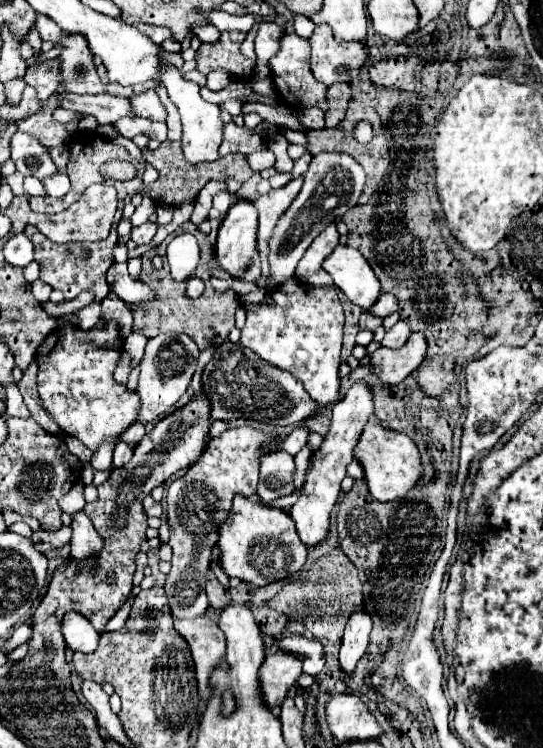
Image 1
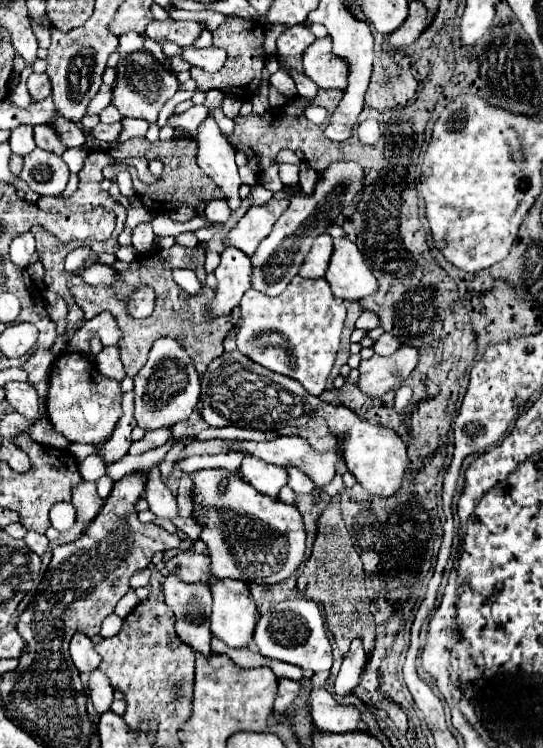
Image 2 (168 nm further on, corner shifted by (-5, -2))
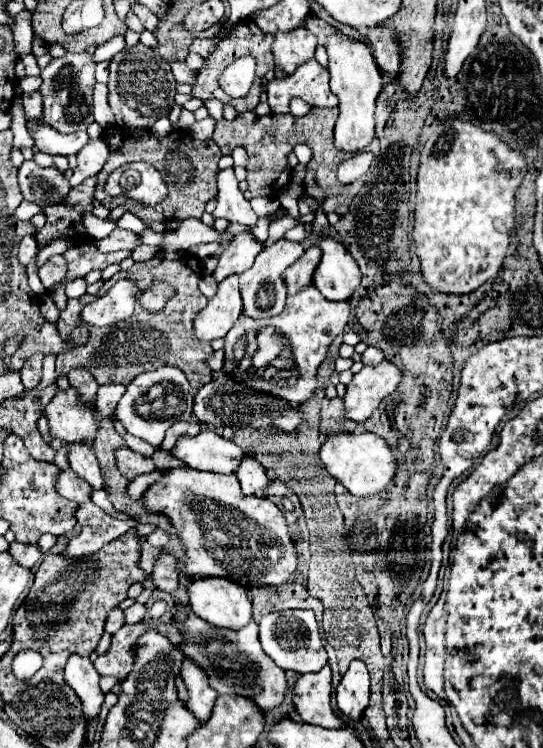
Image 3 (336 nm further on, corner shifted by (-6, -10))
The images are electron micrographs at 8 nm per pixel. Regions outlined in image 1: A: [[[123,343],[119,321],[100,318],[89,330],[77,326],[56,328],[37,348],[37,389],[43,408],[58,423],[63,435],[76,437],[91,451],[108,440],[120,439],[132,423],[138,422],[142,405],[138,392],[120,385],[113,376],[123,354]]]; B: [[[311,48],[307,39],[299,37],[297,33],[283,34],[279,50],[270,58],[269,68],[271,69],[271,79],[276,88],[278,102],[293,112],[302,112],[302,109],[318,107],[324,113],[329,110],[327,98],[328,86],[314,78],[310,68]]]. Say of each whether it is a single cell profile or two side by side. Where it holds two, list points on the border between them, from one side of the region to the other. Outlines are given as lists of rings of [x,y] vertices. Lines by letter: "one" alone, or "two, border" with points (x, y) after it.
A: one
B: one

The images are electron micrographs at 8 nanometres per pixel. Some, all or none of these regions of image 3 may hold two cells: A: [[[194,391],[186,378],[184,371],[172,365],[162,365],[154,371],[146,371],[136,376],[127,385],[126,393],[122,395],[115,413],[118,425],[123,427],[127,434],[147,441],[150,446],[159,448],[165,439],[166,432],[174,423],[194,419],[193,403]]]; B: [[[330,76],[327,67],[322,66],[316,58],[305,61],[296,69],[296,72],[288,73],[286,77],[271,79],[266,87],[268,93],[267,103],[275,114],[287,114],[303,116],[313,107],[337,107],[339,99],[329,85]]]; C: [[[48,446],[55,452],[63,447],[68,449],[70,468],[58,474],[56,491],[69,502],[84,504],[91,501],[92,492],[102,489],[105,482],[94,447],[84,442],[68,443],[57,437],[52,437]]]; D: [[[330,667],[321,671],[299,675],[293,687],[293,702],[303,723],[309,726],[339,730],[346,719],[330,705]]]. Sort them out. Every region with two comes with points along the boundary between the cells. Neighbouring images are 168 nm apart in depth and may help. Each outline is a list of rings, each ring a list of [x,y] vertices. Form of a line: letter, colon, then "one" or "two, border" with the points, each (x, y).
A: one
B: two, border (311, 107), (302, 98), (293, 97), (288, 103), (289, 112)
C: two, border (70, 467), (72, 471), (95, 489)
D: one

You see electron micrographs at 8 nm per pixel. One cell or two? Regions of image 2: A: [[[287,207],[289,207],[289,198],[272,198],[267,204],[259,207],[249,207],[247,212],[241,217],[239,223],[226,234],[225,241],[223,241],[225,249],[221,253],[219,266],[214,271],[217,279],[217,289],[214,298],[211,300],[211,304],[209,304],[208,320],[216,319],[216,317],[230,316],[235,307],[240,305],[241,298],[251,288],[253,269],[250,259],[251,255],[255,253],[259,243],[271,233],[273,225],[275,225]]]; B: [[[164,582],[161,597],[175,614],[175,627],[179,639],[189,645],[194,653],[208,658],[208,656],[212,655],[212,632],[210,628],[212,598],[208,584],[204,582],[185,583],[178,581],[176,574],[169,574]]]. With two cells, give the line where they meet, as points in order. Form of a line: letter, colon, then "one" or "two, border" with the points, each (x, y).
A: two, border (225, 248), (227, 246), (235, 246), (249, 258)
B: one

